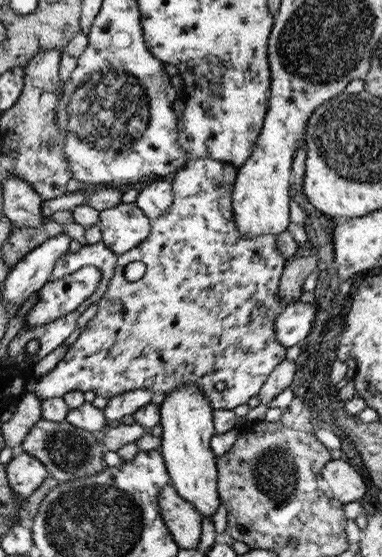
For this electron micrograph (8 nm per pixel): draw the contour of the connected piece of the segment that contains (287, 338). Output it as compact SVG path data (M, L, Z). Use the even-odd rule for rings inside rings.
M300 299L286 306L277 317L277 340L284 347L294 347L306 339L314 327L318 315L316 303L304 303Z

